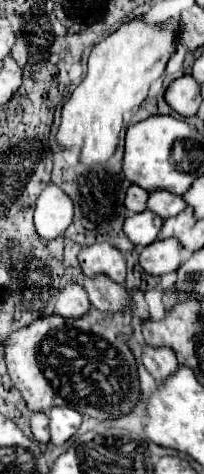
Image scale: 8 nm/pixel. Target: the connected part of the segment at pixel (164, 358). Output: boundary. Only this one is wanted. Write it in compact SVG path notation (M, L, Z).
M145 346L141 360L143 360L143 366L147 368L147 372L157 382L163 382L179 366L179 362L175 358L175 352L171 348L165 348L165 346L157 346L157 348Z

